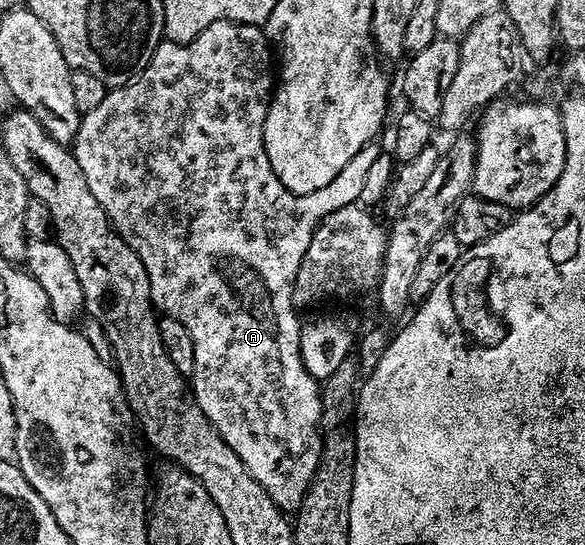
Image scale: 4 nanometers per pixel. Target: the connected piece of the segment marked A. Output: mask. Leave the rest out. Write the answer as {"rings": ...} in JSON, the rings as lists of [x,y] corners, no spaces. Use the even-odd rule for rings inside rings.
{"rings":[[[220,18],[209,27],[203,28],[202,32],[189,42],[161,41],[150,64],[146,64],[146,68],[137,78],[127,82],[125,86],[109,89],[102,104],[98,104],[94,112],[81,117],[74,153],[78,160],[78,168],[82,168],[82,176],[86,176],[90,192],[94,192],[94,200],[98,200],[98,204],[102,204],[102,208],[108,214],[112,229],[142,260],[146,276],[150,280],[153,307],[161,311],[164,309],[163,313],[167,317],[181,322],[186,332],[190,332],[190,340],[194,340],[194,368],[190,375],[190,385],[196,396],[196,403],[214,424],[222,440],[226,440],[226,444],[234,448],[238,460],[242,460],[242,464],[248,470],[248,475],[268,493],[270,500],[274,500],[279,510],[292,512],[302,505],[303,498],[315,478],[320,453],[323,450],[320,427],[320,414],[323,412],[320,403],[322,386],[317,379],[310,376],[310,372],[306,372],[302,364],[301,319],[296,318],[297,311],[292,302],[292,286],[295,284],[295,277],[298,276],[299,264],[302,263],[302,258],[310,246],[312,234],[319,228],[320,222],[336,209],[346,208],[359,199],[362,183],[366,181],[366,171],[370,168],[370,164],[374,164],[374,160],[382,150],[381,147],[376,147],[376,144],[366,145],[324,188],[304,195],[290,192],[284,187],[282,180],[274,176],[274,168],[270,168],[270,156],[266,156],[264,147],[264,125],[273,93],[274,50],[268,41],[267,33],[260,26],[230,22]]]}

